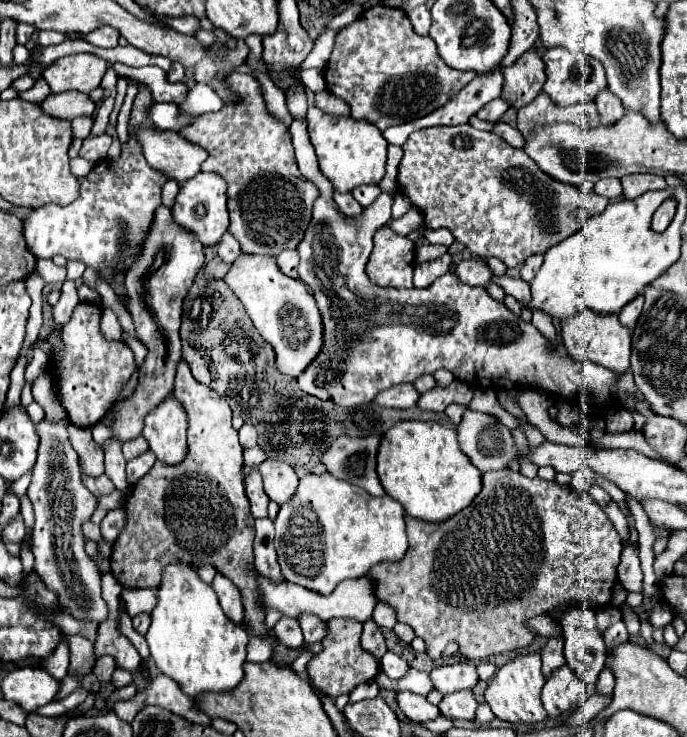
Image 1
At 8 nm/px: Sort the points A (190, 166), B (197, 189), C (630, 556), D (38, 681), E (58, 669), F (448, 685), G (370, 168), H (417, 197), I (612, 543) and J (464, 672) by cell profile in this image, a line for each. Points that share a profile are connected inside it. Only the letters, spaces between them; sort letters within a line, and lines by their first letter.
A
B
C
D
E
F J
G
H
I

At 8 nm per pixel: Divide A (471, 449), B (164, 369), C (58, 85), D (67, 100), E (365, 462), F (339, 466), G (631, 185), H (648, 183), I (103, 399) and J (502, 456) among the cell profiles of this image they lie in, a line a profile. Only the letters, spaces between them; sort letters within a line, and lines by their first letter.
A J
B
C
D
E F
G H
I

